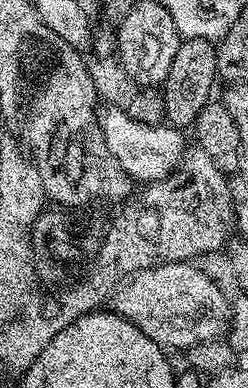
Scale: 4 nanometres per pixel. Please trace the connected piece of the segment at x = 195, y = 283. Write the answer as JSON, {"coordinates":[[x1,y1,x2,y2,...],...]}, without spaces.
{"coordinates":[[186,261,183,263,160,263,158,267,148,267,125,280,113,293,111,310,114,315,122,315,131,325,138,327,151,341,166,349,182,347,188,349,197,343,221,339,230,330,231,299,225,291,205,271]]}

